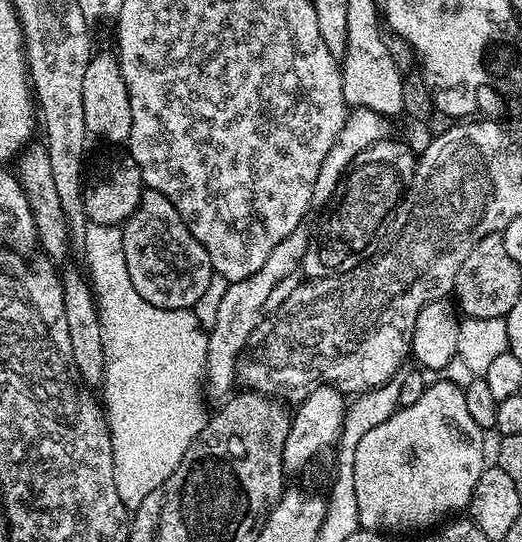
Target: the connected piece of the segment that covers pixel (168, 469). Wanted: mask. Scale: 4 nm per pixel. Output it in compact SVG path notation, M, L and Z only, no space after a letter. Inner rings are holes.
M91 261L84 262L84 270L92 285L102 325L106 363L100 398L114 449L116 490L127 511L133 512L176 472L180 460L184 460L188 448L206 426L208 413L202 407L202 396L209 333L202 328L193 309L165 310L158 306L158 318L162 318L162 322L158 322L158 334L154 334L154 330L146 334L146 330L138 326L138 322L142 322L138 302L134 302L134 310L118 302L118 298L126 298L126 294L118 294L118 286L126 282L128 264L122 266L122 278L98 274ZM106 286L110 286L110 294L106 294ZM138 330L142 330L142 334L138 334Z

